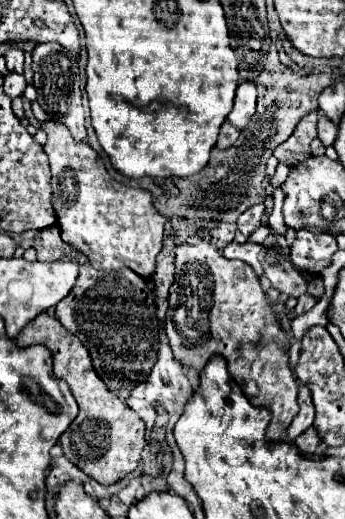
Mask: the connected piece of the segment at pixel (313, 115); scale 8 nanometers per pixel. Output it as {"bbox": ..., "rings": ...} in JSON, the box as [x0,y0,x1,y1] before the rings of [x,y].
{"bbox":[274,112,320,166],"rings":[[[310,112],[310,116],[304,116],[304,120],[300,120],[294,134],[274,150],[274,156],[278,158],[278,162],[296,166],[296,164],[312,158],[310,142],[316,138],[318,116],[320,116],[320,112]]]}

